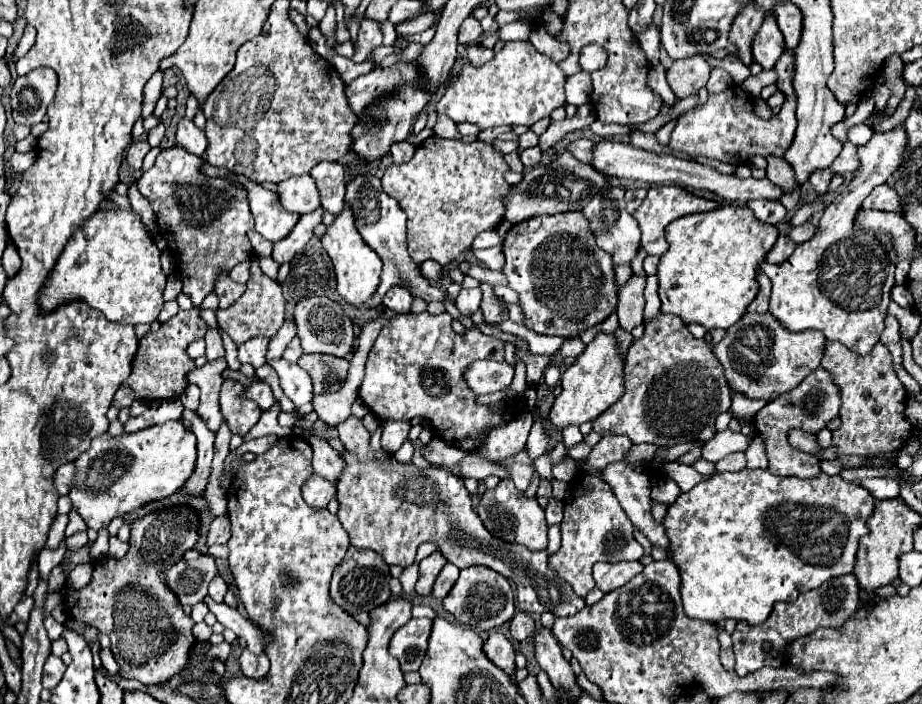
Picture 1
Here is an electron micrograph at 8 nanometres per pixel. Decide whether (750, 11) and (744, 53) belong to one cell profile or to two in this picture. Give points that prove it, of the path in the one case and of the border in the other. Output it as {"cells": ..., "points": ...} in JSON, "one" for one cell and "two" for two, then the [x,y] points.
{"cells":"one","points":[[744,28]]}

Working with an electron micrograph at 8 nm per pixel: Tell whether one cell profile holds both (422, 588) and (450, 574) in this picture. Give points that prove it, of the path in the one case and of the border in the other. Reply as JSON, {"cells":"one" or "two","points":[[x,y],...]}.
{"cells":"two","points":[[431,594],[435,579],[437,579],[439,573],[448,562]]}

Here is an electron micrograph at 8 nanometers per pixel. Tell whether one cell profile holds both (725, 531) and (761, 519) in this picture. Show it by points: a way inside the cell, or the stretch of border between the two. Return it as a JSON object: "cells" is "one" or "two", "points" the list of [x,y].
{"cells":"one","points":[[738,523]]}

